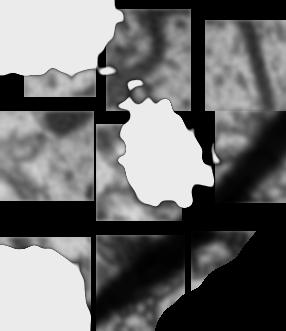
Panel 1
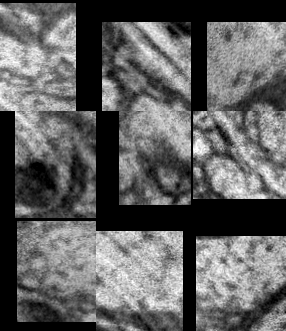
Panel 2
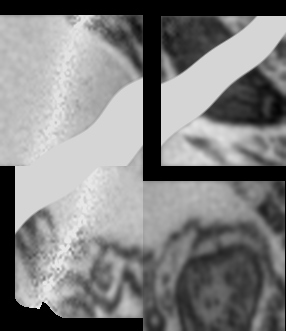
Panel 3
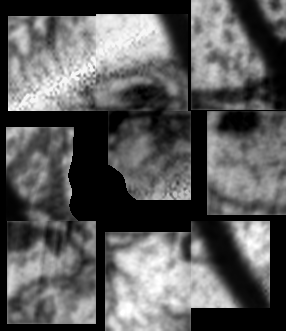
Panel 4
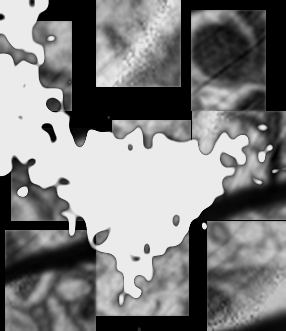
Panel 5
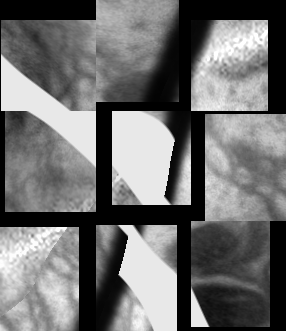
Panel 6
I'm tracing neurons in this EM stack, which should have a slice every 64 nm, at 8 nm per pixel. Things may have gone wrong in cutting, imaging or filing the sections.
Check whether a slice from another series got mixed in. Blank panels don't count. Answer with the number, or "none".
3

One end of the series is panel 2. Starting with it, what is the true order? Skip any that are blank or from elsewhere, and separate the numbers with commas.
2, 1, 4, 6, 5

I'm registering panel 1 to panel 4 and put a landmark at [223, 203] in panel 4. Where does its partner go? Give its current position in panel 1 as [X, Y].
[7, 149]

